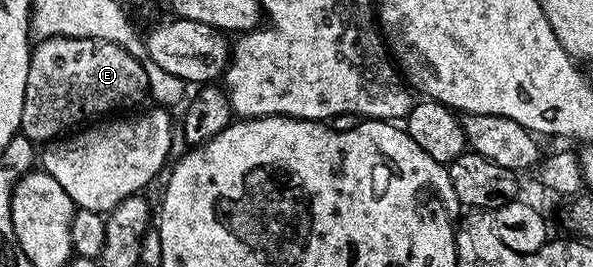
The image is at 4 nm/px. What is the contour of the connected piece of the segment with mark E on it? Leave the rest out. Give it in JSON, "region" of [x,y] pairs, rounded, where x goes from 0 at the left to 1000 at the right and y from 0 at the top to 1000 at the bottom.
{"region":[[[76,142],[57,161],[49,225],[49,270],[39,296],[39,401],[32,483],[51,532],[78,539],[108,513],[148,449],[167,449],[175,434],[212,416],[207,412],[212,397],[231,393],[239,367],[246,371],[250,352],[245,255],[239,232],[229,225],[218,195],[211,195],[211,180],[184,150],[162,142]]]}

